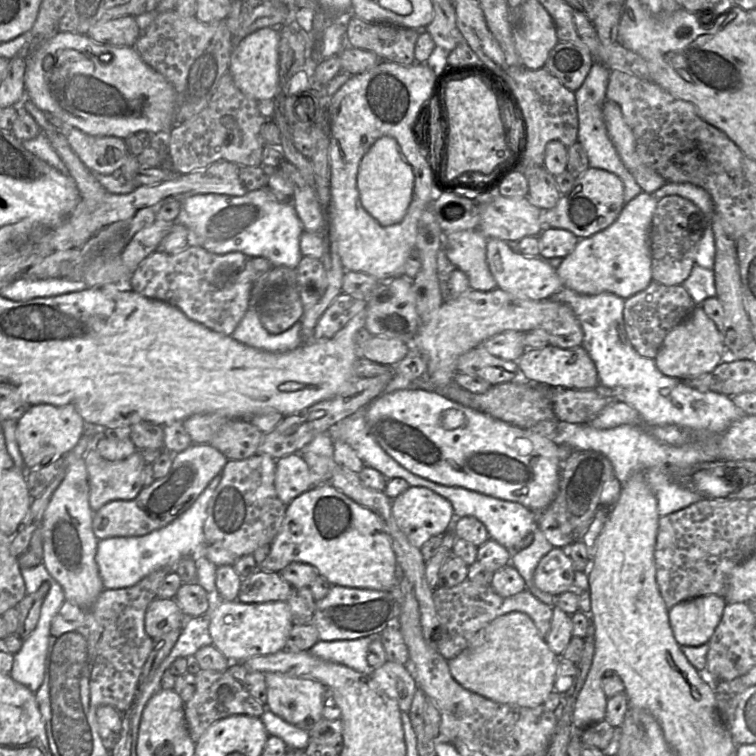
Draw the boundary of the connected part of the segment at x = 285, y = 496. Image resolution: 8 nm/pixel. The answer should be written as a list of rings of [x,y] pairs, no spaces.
[[[300,454],[286,455],[277,460],[275,489],[285,505],[316,486],[319,485]]]

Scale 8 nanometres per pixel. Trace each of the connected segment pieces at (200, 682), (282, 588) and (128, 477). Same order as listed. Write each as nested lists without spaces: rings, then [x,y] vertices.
[[[203,670],[197,673],[196,690],[192,698],[185,703],[184,715],[189,735],[197,742],[201,735],[216,721],[232,715],[261,717],[266,707],[253,698],[243,685],[229,672]]]
[[[257,569],[242,580],[238,600],[243,603],[287,601],[291,591],[292,586],[280,573]]]
[[[91,447],[84,455],[88,472],[89,506],[94,512],[115,500],[132,500],[144,487],[142,471],[146,462],[140,450],[119,461],[104,459]]]

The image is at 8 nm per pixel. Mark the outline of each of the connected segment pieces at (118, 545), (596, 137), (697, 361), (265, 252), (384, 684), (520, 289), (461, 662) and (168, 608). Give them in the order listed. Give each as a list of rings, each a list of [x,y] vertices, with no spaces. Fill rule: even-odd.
[[[222,474],[215,476],[192,506],[165,527],[144,536],[111,537],[99,540],[95,560],[104,589],[120,589],[134,586],[156,570],[174,569],[181,558],[190,556],[196,564],[196,583],[210,594],[211,608],[220,601],[216,589],[217,566],[205,556],[203,527],[207,517],[209,501],[221,478]]]
[[[594,62],[583,85],[574,92],[579,120],[578,141],[587,153],[590,167],[610,171],[622,180],[624,185],[624,202],[627,204],[639,193],[641,193],[642,189],[620,159],[618,152],[616,151],[614,144],[607,133],[602,110],[603,105],[607,100],[606,91],[609,76],[610,69],[608,67],[599,62]]]
[[[696,305],[691,314],[668,333],[654,360],[663,374],[688,380],[711,372],[725,358],[726,347],[721,333],[702,306]]]
[[[266,187],[251,191],[243,196],[198,194],[180,202],[181,212],[177,221],[188,230],[187,241],[189,246],[199,246],[210,253],[218,255],[241,252],[249,258],[266,258],[273,267],[297,268],[302,258],[300,238],[305,231],[304,227],[297,216],[293,204],[277,200],[274,194]]]
[[[386,661],[374,669],[371,677],[387,696],[397,702],[402,712],[409,712],[418,686],[408,666]]]
[[[487,238],[486,259],[489,270],[494,277],[497,288],[523,300],[543,300],[556,294],[564,285],[556,268],[546,263],[539,256],[525,256],[514,253],[506,241],[497,238]]]
[[[514,611],[495,618],[479,630],[460,654],[448,660],[448,666],[452,677],[467,690],[498,703],[532,708],[543,704],[554,690],[559,660],[540,636],[533,620],[525,613]]]
[[[156,597],[146,610],[145,631],[155,640],[174,629],[182,629],[187,618],[174,598]]]

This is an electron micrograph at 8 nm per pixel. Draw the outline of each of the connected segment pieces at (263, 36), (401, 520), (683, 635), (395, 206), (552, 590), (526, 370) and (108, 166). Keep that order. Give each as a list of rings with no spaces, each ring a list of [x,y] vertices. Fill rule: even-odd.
[[[265,27],[247,35],[231,51],[228,72],[241,92],[257,102],[275,96],[279,73],[278,44],[278,28]]]
[[[410,486],[394,498],[392,500],[392,515],[410,544],[417,548],[421,548],[432,537],[443,535],[451,530],[455,520],[451,502],[436,492],[421,486]]]
[[[710,594],[680,602],[669,609],[669,623],[680,646],[700,646],[709,642],[718,626],[726,601]]]
[[[383,136],[374,142],[360,161],[357,180],[364,209],[380,225],[391,226],[404,218],[411,202],[414,174],[394,138]]]
[[[554,547],[539,561],[534,572],[534,585],[543,592],[558,596],[573,589],[575,571],[567,552]]]
[[[547,345],[526,349],[517,363],[524,378],[541,384],[569,389],[591,389],[599,384],[595,363],[583,346],[564,349]]]
[[[74,127],[65,135],[76,156],[96,175],[115,174],[129,156],[124,139],[118,137],[92,136]]]

